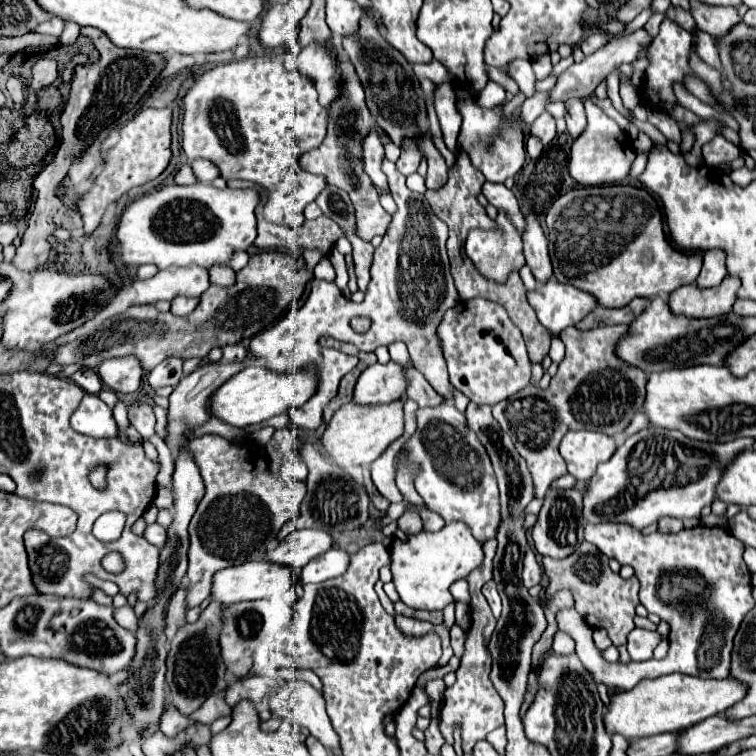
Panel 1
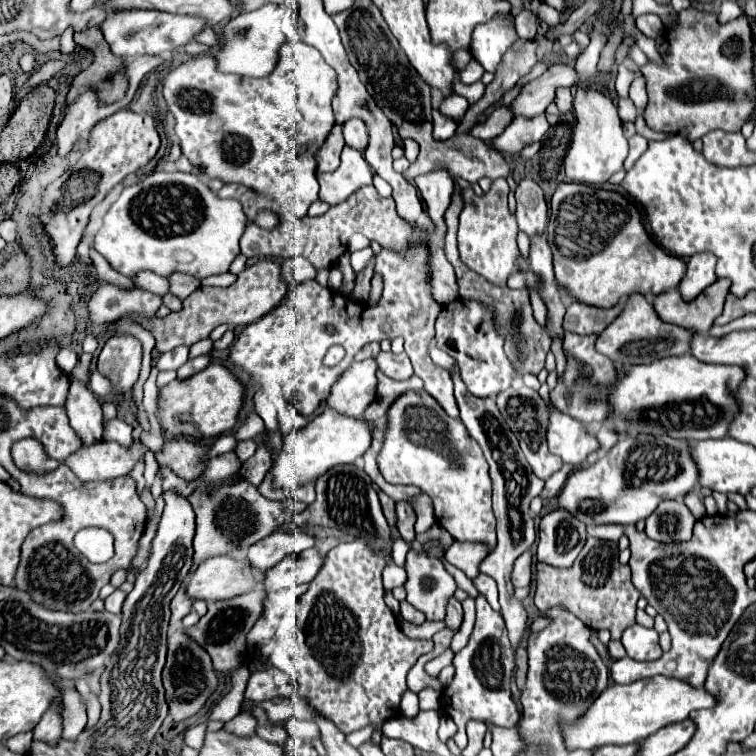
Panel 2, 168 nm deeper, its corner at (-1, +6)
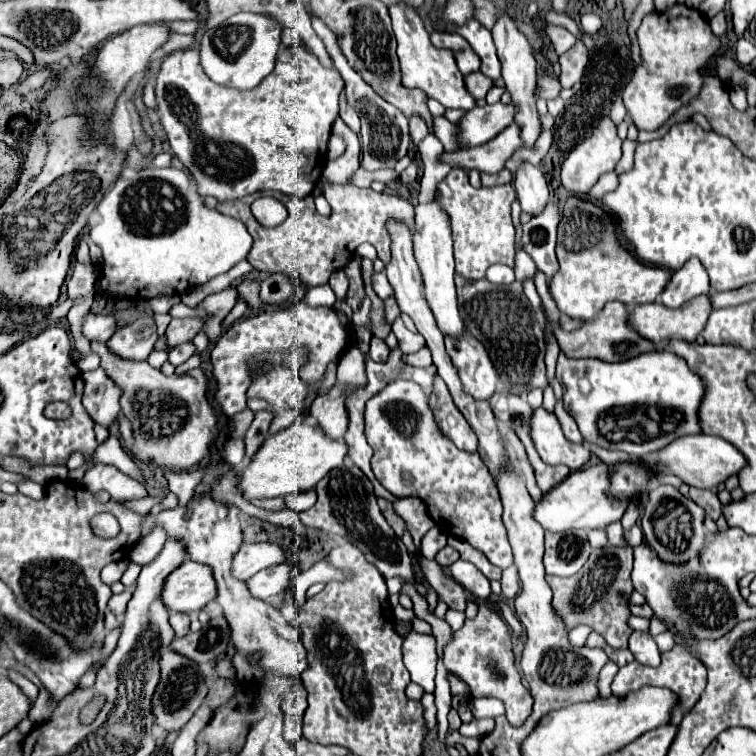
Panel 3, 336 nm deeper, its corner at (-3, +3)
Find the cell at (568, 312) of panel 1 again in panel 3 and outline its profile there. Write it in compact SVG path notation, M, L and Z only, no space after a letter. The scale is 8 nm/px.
M497 264L497 266L491 266L487 270L487 278L493 284L511 284L515 280L515 274L513 274L513 268L503 266L503 264Z

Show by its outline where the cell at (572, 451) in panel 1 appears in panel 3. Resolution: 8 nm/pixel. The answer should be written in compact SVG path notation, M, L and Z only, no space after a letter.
M539 406L531 418L531 438L545 464L563 464L577 470L591 458L591 452L583 444L565 438L557 416L543 406Z

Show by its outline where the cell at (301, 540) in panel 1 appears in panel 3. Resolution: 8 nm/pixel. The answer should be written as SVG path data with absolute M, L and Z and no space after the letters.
M259 542L259 544L243 544L233 560L233 574L237 578L247 580L259 570L281 564L287 560L287 550L275 542Z

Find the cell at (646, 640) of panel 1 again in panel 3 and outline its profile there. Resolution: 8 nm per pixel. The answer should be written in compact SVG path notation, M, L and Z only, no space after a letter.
M633 632L629 636L629 650L633 652L635 660L645 666L659 666L661 652L649 632Z

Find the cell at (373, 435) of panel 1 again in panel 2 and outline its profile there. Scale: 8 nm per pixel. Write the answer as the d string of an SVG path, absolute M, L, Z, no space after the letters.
M325 409L305 427L293 429L291 433L283 435L283 447L275 455L269 469L273 477L273 489L293 491L309 481L315 481L319 475L323 475L335 465L355 463L355 459L361 457L369 445L371 445L371 425L367 421L345 417L335 413L333 409Z

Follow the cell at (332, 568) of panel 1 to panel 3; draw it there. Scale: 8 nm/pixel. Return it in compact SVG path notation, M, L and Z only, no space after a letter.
M283 562L283 564L257 572L253 578L247 580L251 594L261 600L269 600L271 596L283 594L291 584L293 570L295 570L295 566L291 562Z

